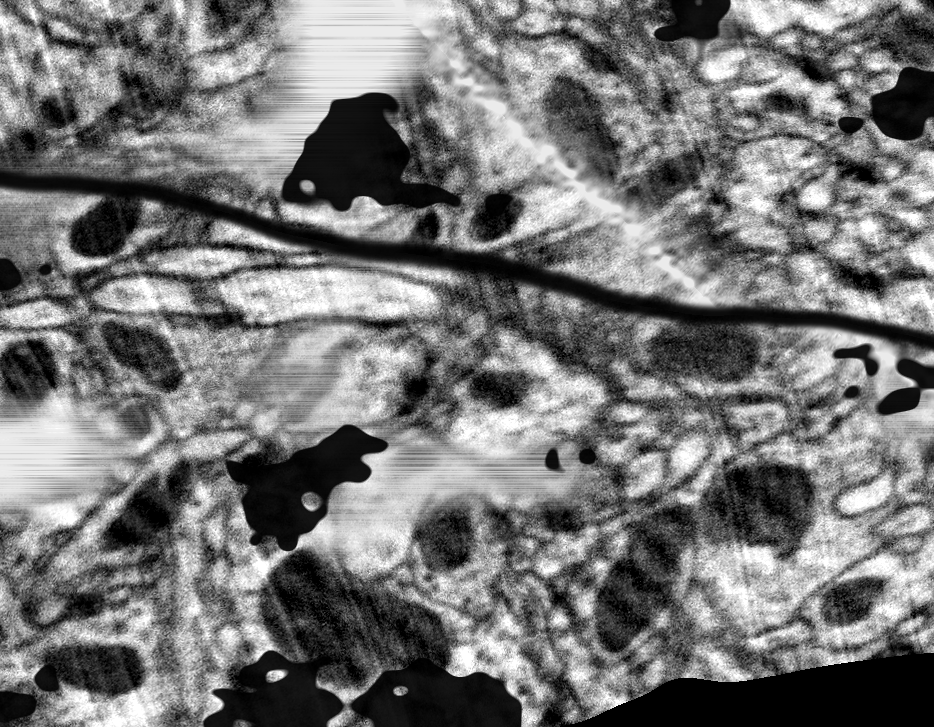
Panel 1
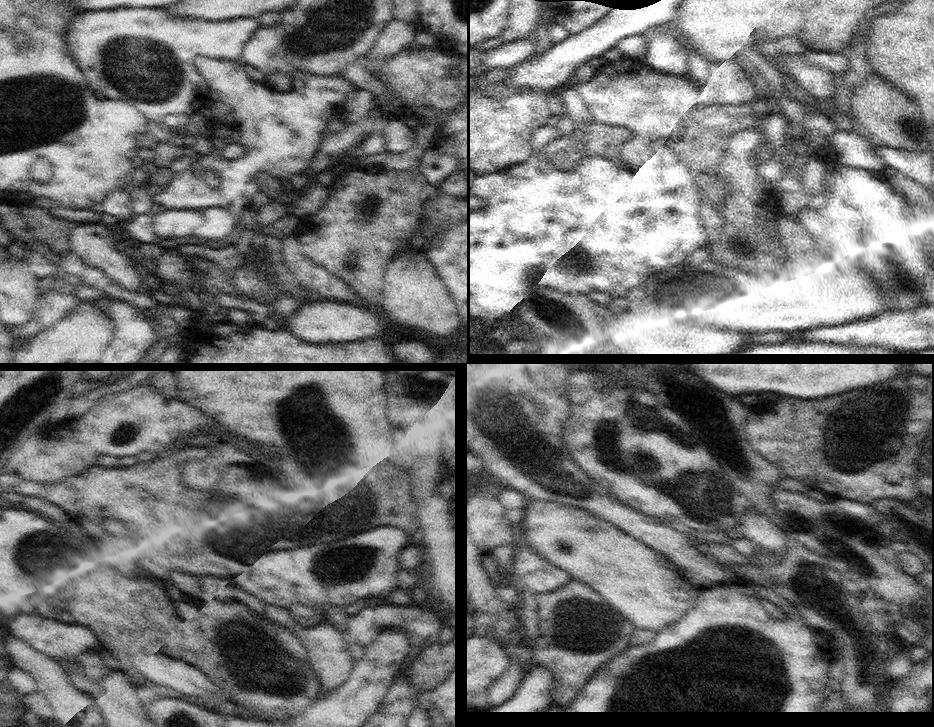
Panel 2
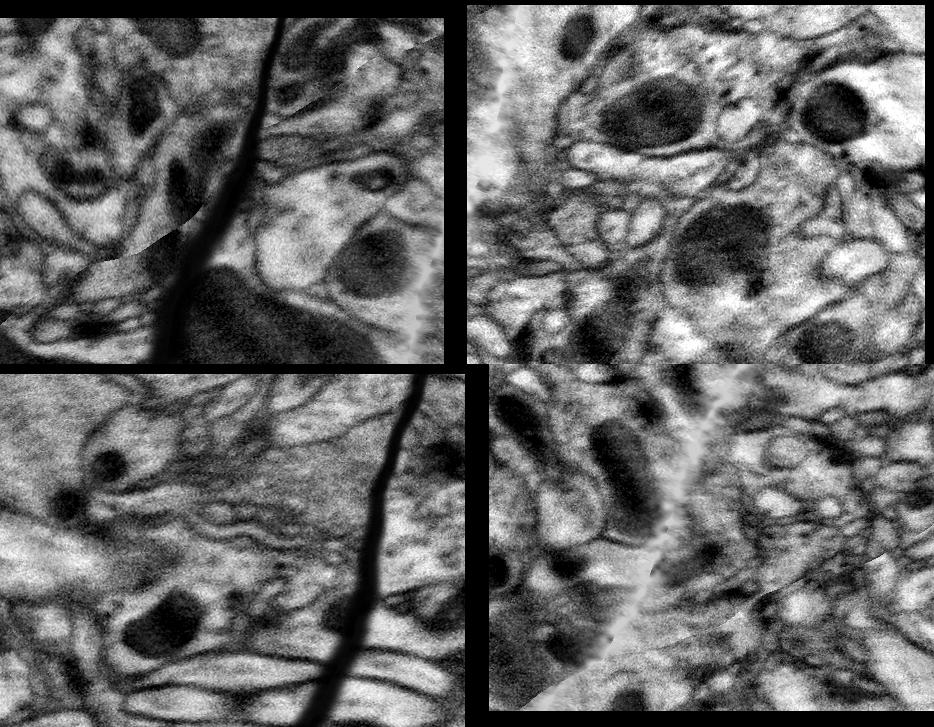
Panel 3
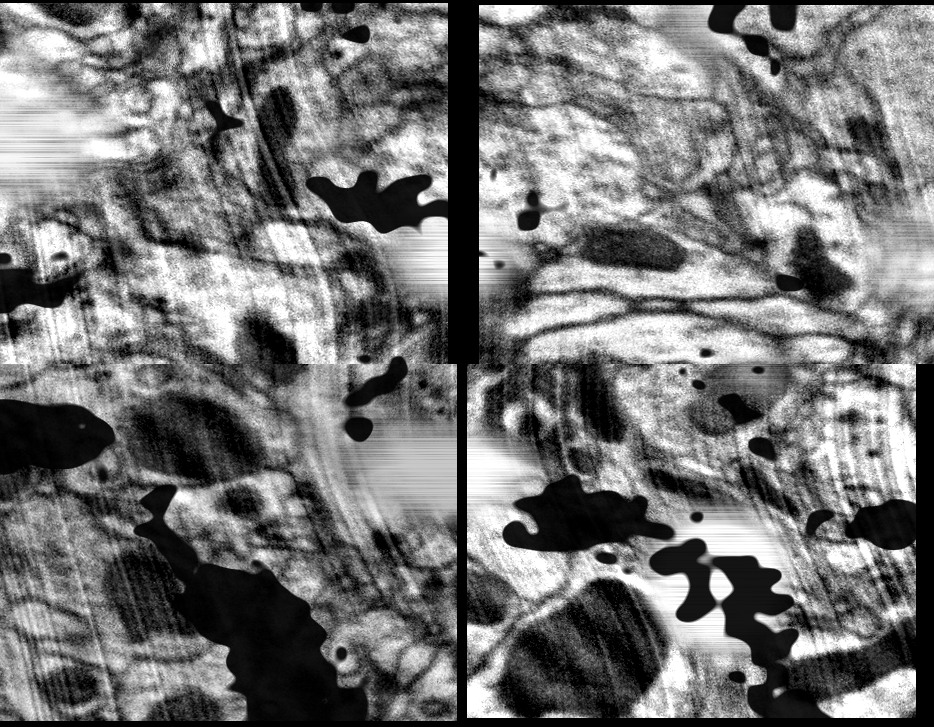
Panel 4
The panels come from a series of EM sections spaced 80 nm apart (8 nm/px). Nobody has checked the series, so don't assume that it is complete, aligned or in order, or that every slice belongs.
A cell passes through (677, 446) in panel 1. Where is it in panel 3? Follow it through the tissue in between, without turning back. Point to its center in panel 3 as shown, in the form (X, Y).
(646, 220)

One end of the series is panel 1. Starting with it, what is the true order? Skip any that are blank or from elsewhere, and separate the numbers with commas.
1, 3, 4, 2

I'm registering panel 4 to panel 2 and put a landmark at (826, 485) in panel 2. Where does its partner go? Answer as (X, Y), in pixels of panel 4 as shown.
(686, 442)

